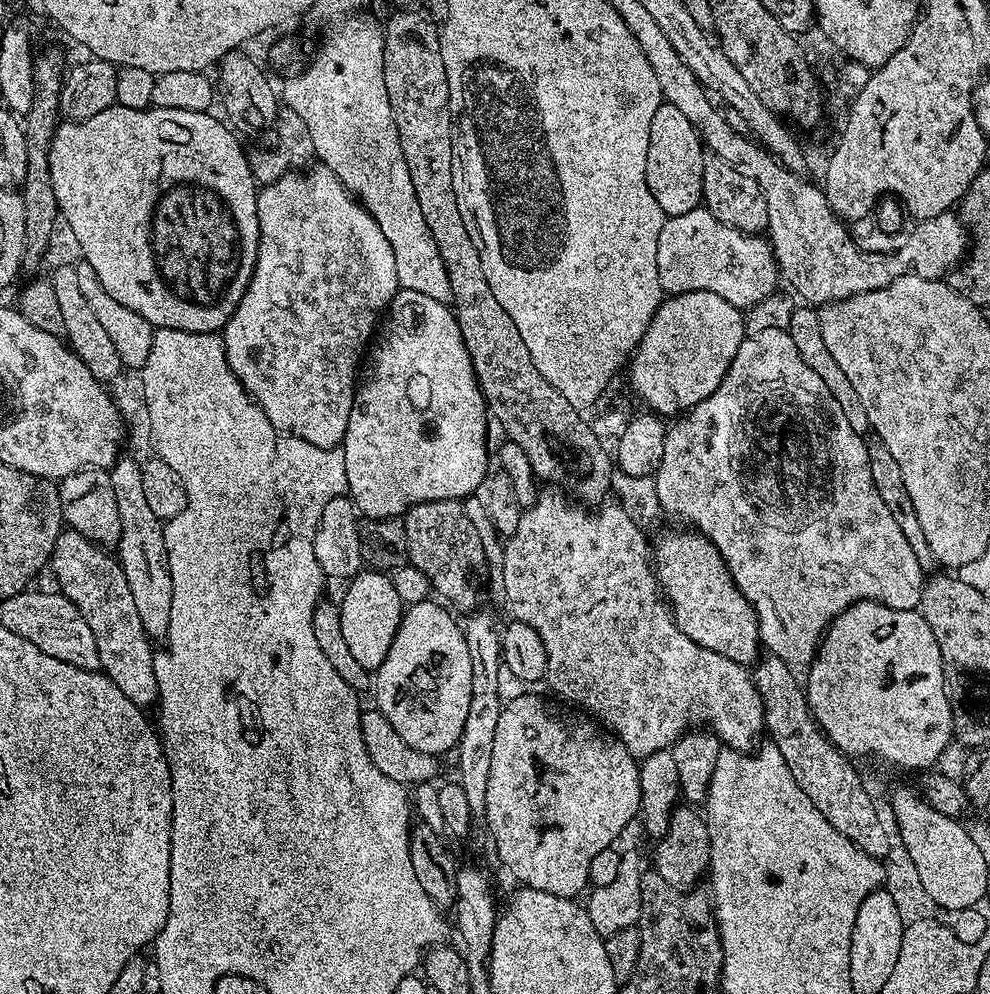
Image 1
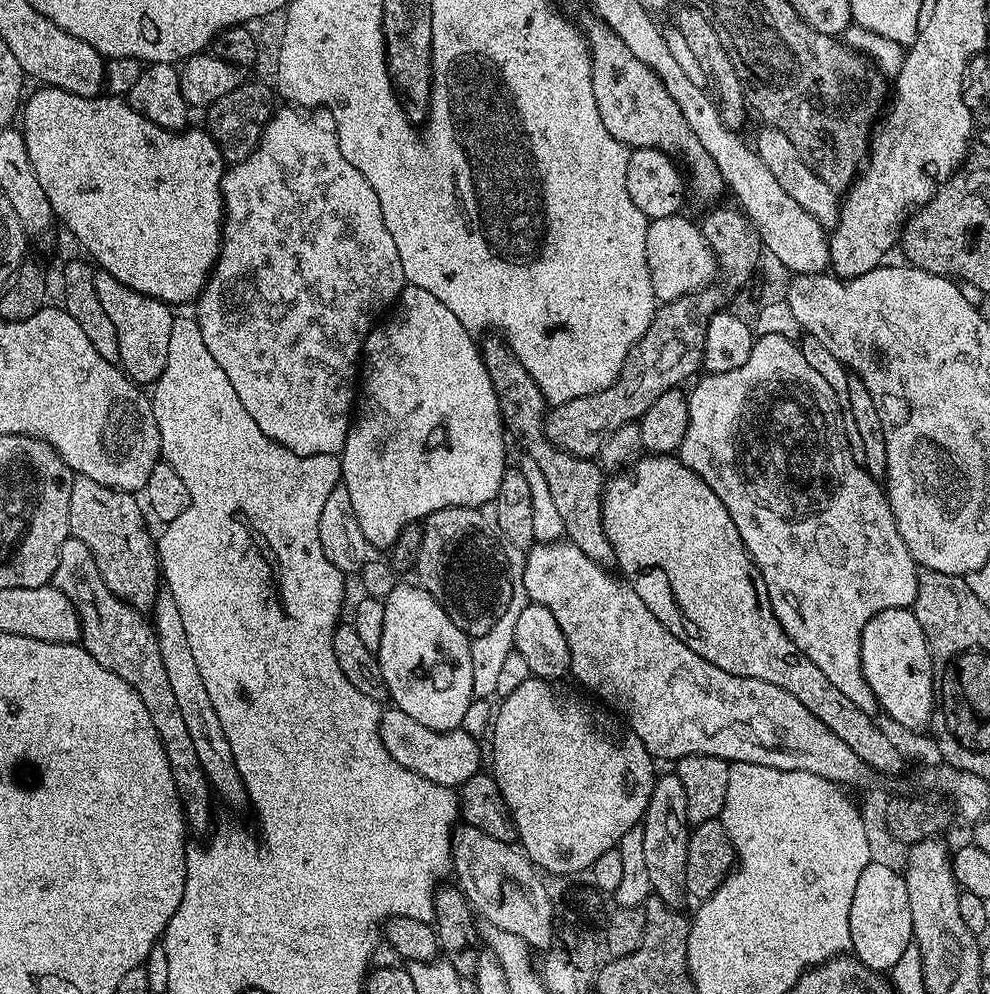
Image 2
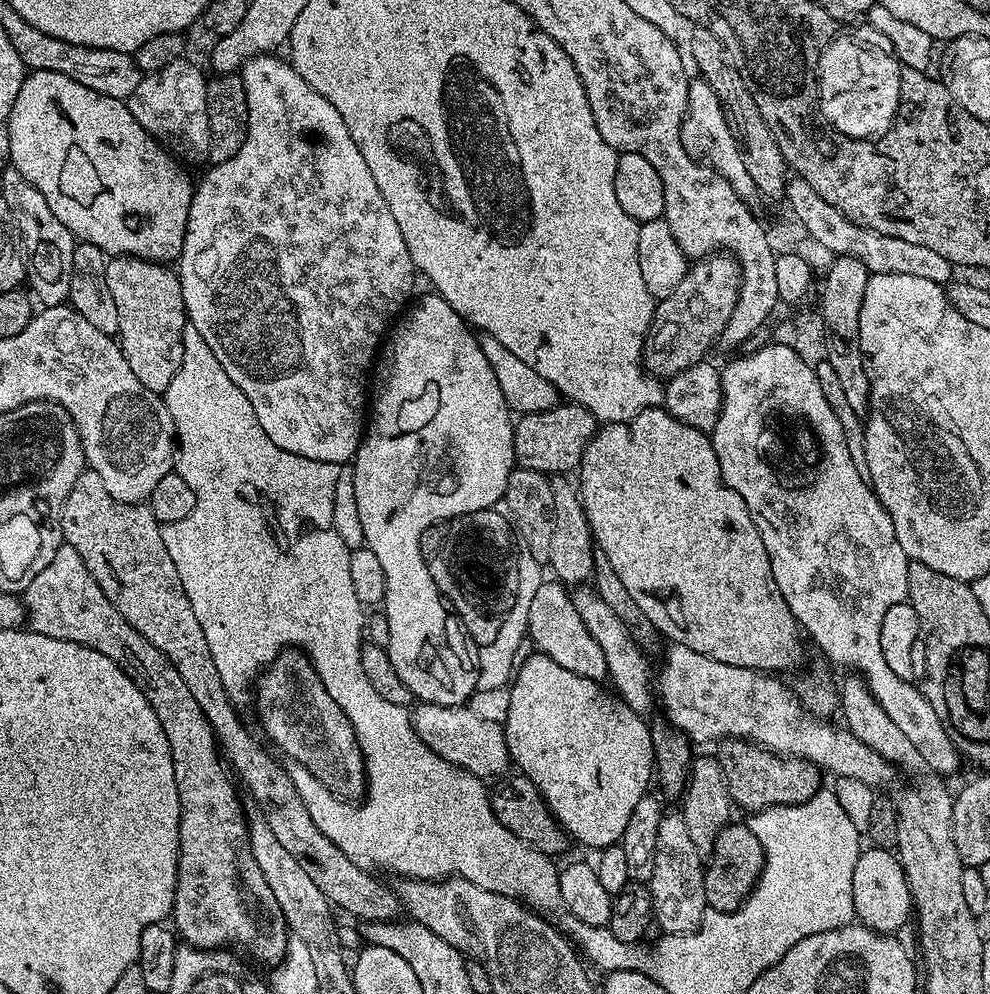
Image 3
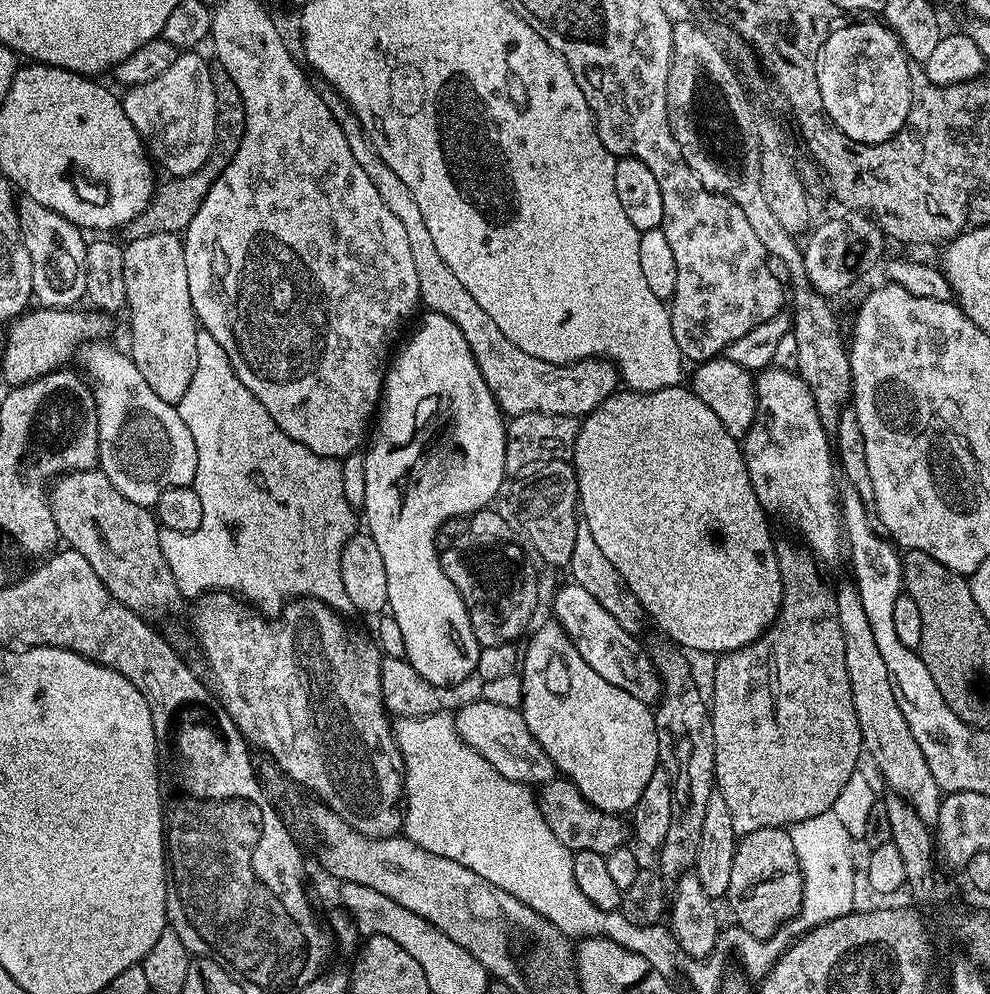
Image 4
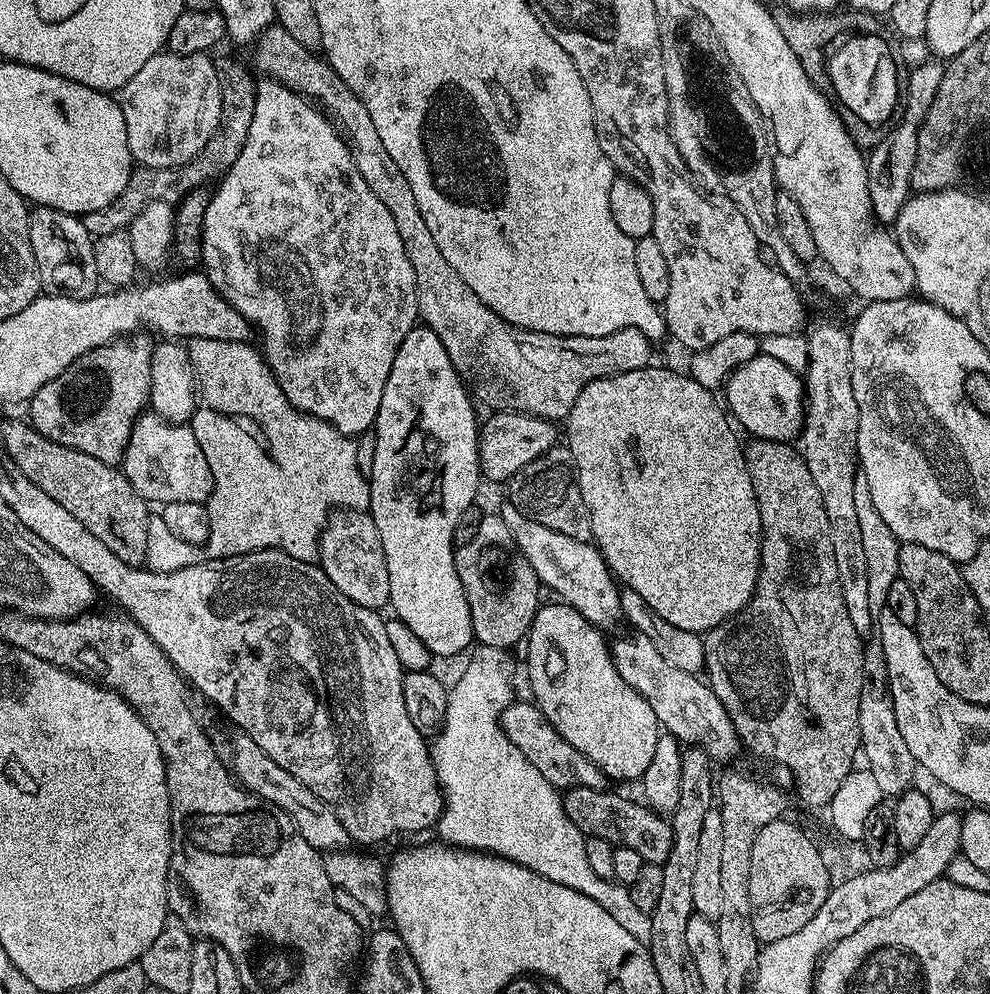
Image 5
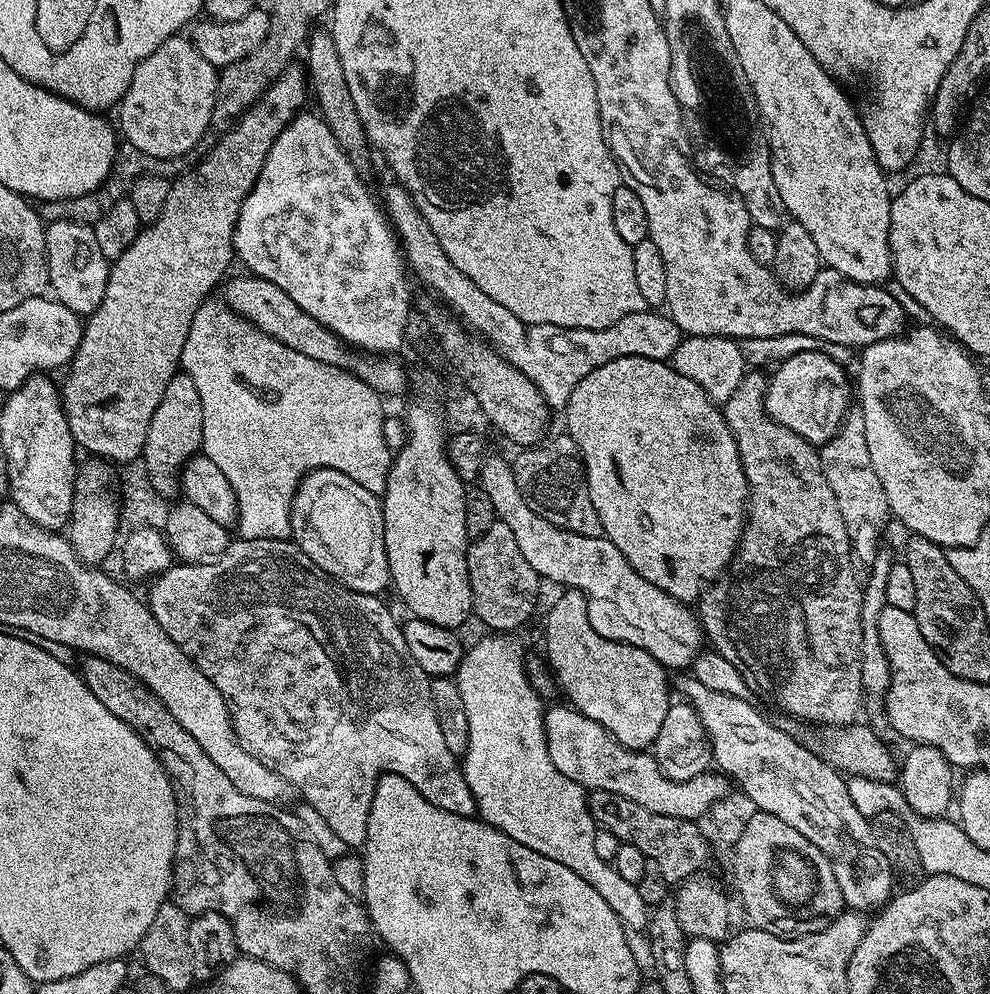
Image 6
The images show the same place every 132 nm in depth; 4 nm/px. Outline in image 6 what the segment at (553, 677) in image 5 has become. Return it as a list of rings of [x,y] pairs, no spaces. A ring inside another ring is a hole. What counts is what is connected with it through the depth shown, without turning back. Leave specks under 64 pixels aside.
[[[564,590],[559,593],[561,596],[557,598],[552,604],[552,609],[548,612],[548,617],[544,620],[544,648],[548,651],[548,660],[546,659],[547,667],[550,669],[555,683],[562,691],[568,695],[567,703],[581,712],[586,718],[592,718],[594,722],[598,722],[621,744],[623,748],[634,748],[637,750],[648,750],[654,741],[658,738],[658,730],[662,730],[662,722],[666,719],[670,707],[670,699],[668,700],[668,688],[670,692],[670,676],[666,671],[664,665],[656,661],[645,648],[632,644],[615,644],[612,640],[603,640],[602,637],[596,633],[596,628],[592,625],[592,620],[588,617],[588,605],[590,600],[587,596],[583,596],[580,592],[573,592],[571,590]]]

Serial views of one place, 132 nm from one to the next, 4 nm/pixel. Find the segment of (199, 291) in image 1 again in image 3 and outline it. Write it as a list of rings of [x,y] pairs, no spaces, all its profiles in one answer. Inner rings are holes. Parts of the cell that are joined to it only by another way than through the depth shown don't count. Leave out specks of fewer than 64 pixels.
[[[38,70],[37,72],[29,71],[25,75],[22,82],[22,90],[18,90],[18,98],[14,98],[14,106],[10,110],[8,119],[6,121],[8,127],[8,156],[11,167],[18,170],[18,174],[22,174],[22,178],[26,178],[26,182],[30,182],[30,186],[35,186],[39,192],[42,193],[42,198],[46,198],[46,202],[50,206],[50,210],[54,210],[54,214],[58,218],[58,222],[62,222],[62,226],[66,226],[66,230],[70,230],[70,234],[76,237],[77,241],[93,244],[98,246],[98,250],[102,250],[109,257],[113,256],[137,256],[138,258],[154,260],[157,262],[176,262],[180,259],[180,251],[182,250],[182,242],[188,233],[188,215],[190,214],[190,202],[192,201],[192,193],[194,191],[194,180],[191,180],[186,173],[183,172],[181,161],[177,160],[163,144],[149,134],[148,131],[138,122],[138,118],[134,118],[134,114],[130,114],[127,103],[118,98],[110,98],[106,94],[98,94],[98,90],[90,90],[90,86],[82,86],[82,82],[74,82],[74,78],[66,78],[66,74],[58,74],[54,70]]]

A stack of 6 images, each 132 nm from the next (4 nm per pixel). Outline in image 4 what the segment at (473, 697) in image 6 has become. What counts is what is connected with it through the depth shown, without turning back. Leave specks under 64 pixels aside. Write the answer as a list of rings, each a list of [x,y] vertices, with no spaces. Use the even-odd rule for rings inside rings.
[[[439,711],[433,716],[400,718],[395,721],[396,745],[404,763],[403,835],[407,836],[410,842],[422,846],[422,850],[430,854],[442,854],[442,858],[450,858],[450,862],[458,862],[458,866],[474,870],[474,874],[486,878],[486,882],[494,882],[498,890],[514,894],[514,898],[530,906],[565,936],[605,936],[607,940],[618,942],[631,952],[644,956],[646,962],[654,966],[654,970],[671,977],[676,968],[676,956],[678,957],[676,940],[671,931],[660,922],[635,925],[627,921],[619,910],[598,910],[598,906],[594,906],[594,902],[590,902],[590,898],[586,898],[586,894],[578,890],[578,882],[574,882],[572,851],[562,846],[562,842],[554,838],[554,830],[546,826],[546,818],[542,818],[537,793],[529,785],[519,784],[498,774],[498,770],[494,770],[494,766],[490,766],[490,762],[479,756],[456,732],[455,719],[451,715],[444,715],[443,711]]]

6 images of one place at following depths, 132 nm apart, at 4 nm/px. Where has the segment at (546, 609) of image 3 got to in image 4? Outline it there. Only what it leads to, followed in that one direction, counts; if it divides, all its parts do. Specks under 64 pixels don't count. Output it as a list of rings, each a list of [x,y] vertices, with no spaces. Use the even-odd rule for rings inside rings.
[[[567,582],[557,590],[556,597],[552,600],[552,612],[556,615],[553,616],[555,623],[560,624],[564,633],[570,638],[570,642],[574,642],[578,654],[582,654],[582,658],[586,662],[586,666],[590,666],[590,670],[594,670],[602,678],[606,678],[606,682],[610,682],[613,686],[626,690],[626,694],[634,694],[634,698],[638,698],[643,704],[651,705],[653,702],[659,701],[660,673],[653,666],[645,645],[643,643],[640,645],[638,642],[640,640],[635,635],[624,630],[614,620],[613,615],[608,614],[605,607],[589,591],[584,590],[578,584]]]

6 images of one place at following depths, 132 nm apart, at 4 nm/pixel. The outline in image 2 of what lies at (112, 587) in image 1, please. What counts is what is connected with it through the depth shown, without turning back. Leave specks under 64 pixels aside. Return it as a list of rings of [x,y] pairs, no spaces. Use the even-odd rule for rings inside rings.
[[[69,535],[68,540],[62,542],[58,550],[58,566],[50,583],[52,587],[62,590],[66,598],[70,598],[80,619],[82,647],[99,664],[106,666],[106,670],[118,674],[118,678],[138,690],[138,698],[142,698],[150,714],[150,722],[154,722],[154,730],[158,730],[162,750],[166,750],[166,762],[170,762],[170,774],[174,774],[174,786],[180,795],[180,804],[184,807],[187,827],[191,831],[193,828],[196,832],[207,833],[210,785],[202,770],[202,762],[198,762],[198,753],[186,730],[186,722],[178,710],[174,690],[170,690],[170,682],[166,680],[166,666],[162,666],[162,654],[158,654],[155,628],[141,609],[130,607],[108,589],[106,582],[102,582],[98,566],[90,550],[86,550],[86,542],[77,536]]]

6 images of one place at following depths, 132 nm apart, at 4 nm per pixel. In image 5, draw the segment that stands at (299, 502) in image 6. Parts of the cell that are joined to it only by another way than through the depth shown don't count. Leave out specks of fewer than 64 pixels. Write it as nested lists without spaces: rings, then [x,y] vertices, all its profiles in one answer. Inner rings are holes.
[[[336,510],[329,515],[320,534],[320,559],[318,566],[358,606],[377,610],[389,607],[390,570],[386,570],[386,554],[374,518],[364,510]]]

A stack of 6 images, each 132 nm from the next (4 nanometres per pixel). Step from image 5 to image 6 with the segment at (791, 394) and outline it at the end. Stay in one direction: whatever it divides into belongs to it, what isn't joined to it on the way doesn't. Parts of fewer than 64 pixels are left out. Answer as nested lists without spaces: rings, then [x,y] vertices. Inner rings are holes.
[[[822,351],[804,352],[786,357],[775,365],[776,373],[767,377],[768,389],[764,391],[764,408],[768,411],[768,417],[786,430],[794,430],[803,440],[808,440],[813,446],[825,444],[832,435],[839,430],[840,423],[850,411],[848,405],[848,388],[850,392],[850,376],[846,368],[835,361],[834,357],[826,355]]]

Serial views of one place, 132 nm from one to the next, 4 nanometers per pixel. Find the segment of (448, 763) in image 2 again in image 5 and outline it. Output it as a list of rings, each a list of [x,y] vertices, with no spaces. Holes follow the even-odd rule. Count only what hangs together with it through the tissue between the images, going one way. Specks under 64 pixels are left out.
[[[527,703],[511,704],[500,716],[500,729],[506,734],[506,738],[510,738],[510,742],[514,742],[514,746],[518,746],[518,750],[522,750],[530,766],[535,766],[538,774],[542,774],[542,778],[546,778],[546,782],[553,784],[557,790],[604,788],[606,784],[604,771],[594,762],[590,762],[586,754],[574,750],[574,746],[570,746],[570,742],[566,742],[566,738],[562,738],[562,734],[554,730],[554,726],[550,726],[550,722],[535,703]]]

